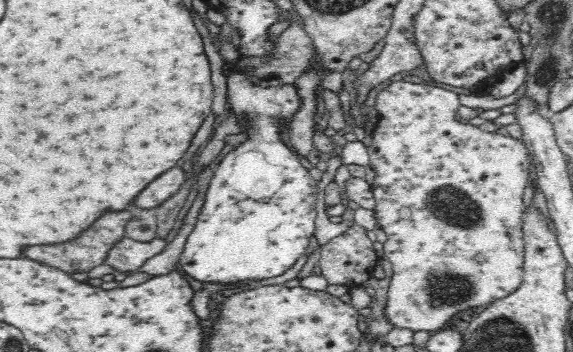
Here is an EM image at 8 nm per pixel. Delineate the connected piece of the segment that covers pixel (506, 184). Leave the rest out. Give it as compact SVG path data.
M399 80L393 81L379 91L375 99L369 101L369 107L377 111L378 121L371 133L371 145L367 146L370 166L377 176L371 185L376 202L374 215L377 225L387 234L384 243L384 259L392 263L393 275L388 285L387 307L385 316L394 323L394 327L405 327L413 331L433 331L443 328L457 313L489 306L498 299L506 298L519 289L524 273L524 237L523 194L528 187L528 176L531 157L522 140L513 136L505 136L496 132L487 132L472 124L463 124L456 117L459 107L459 96L444 88L425 83L413 83Z

